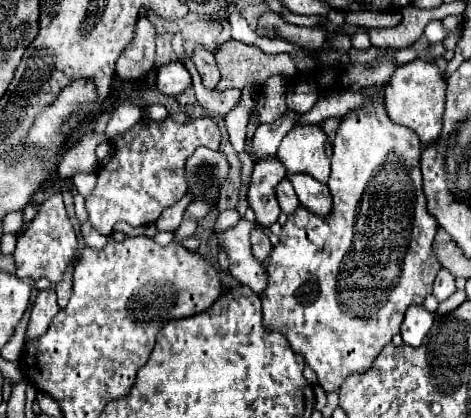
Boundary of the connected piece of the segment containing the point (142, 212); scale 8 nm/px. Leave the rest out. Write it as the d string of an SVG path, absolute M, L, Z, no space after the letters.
M170 117L162 123L136 123L130 131L116 137L110 143L110 159L106 159L96 171L96 189L86 199L88 221L92 227L102 235L110 235L118 221L132 227L152 225L166 207L184 197L188 187L184 177L184 161L202 145L218 151L220 127L212 117L200 117L184 125L172 121Z

